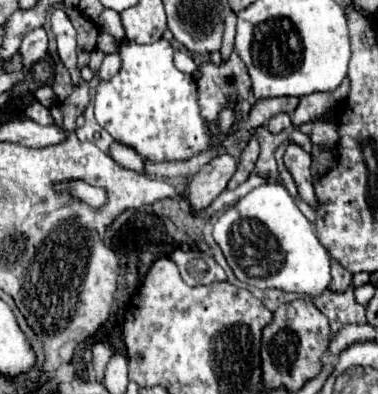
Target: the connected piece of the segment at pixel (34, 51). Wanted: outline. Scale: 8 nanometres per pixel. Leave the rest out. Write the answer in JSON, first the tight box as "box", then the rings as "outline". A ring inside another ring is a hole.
{"box":[22,28,48,68],"outline":[[[36,28],[30,30],[24,40],[22,40],[22,56],[24,56],[24,64],[26,68],[30,68],[34,62],[38,62],[40,58],[44,58],[44,54],[48,52],[48,36],[44,32],[44,28]]]}

